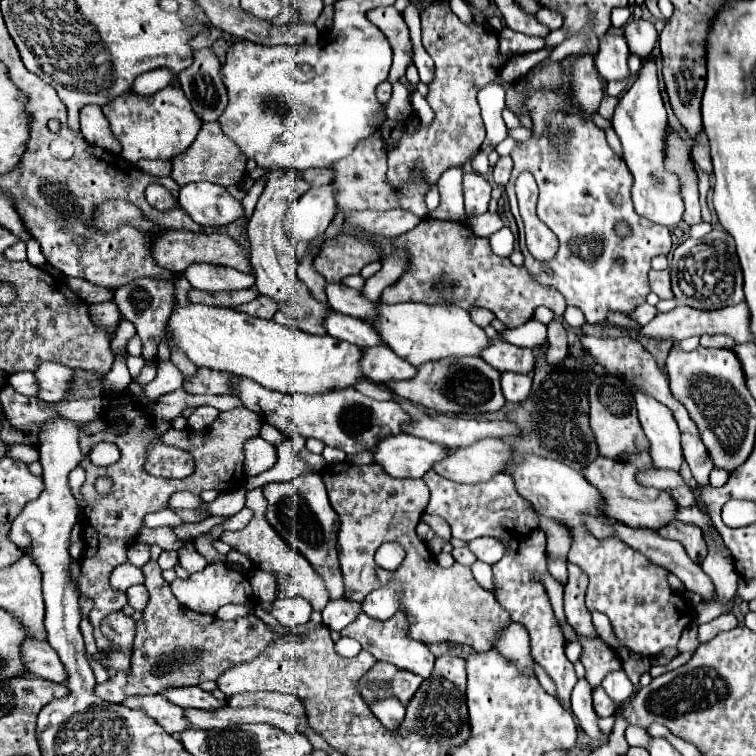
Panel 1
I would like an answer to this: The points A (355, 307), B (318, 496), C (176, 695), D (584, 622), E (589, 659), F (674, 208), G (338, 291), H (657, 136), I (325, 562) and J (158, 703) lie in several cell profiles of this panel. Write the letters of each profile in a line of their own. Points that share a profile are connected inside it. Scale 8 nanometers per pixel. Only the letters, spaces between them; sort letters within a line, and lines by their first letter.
A G
B I
C
D
E
F H
J

